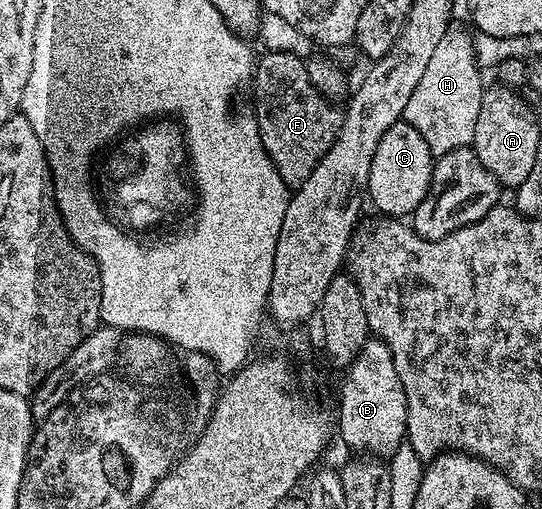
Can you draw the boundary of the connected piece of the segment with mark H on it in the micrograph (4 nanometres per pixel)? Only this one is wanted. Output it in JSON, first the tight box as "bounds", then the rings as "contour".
{"bounds":[403,25,483,156],"contour":[[[457,25],[450,26],[449,31],[443,33],[431,61],[427,61],[427,70],[419,80],[419,85],[415,85],[415,93],[411,93],[411,101],[407,101],[403,116],[427,141],[434,156],[445,155],[451,149],[472,144],[483,94],[481,75],[483,71],[477,65],[473,35]]]}

